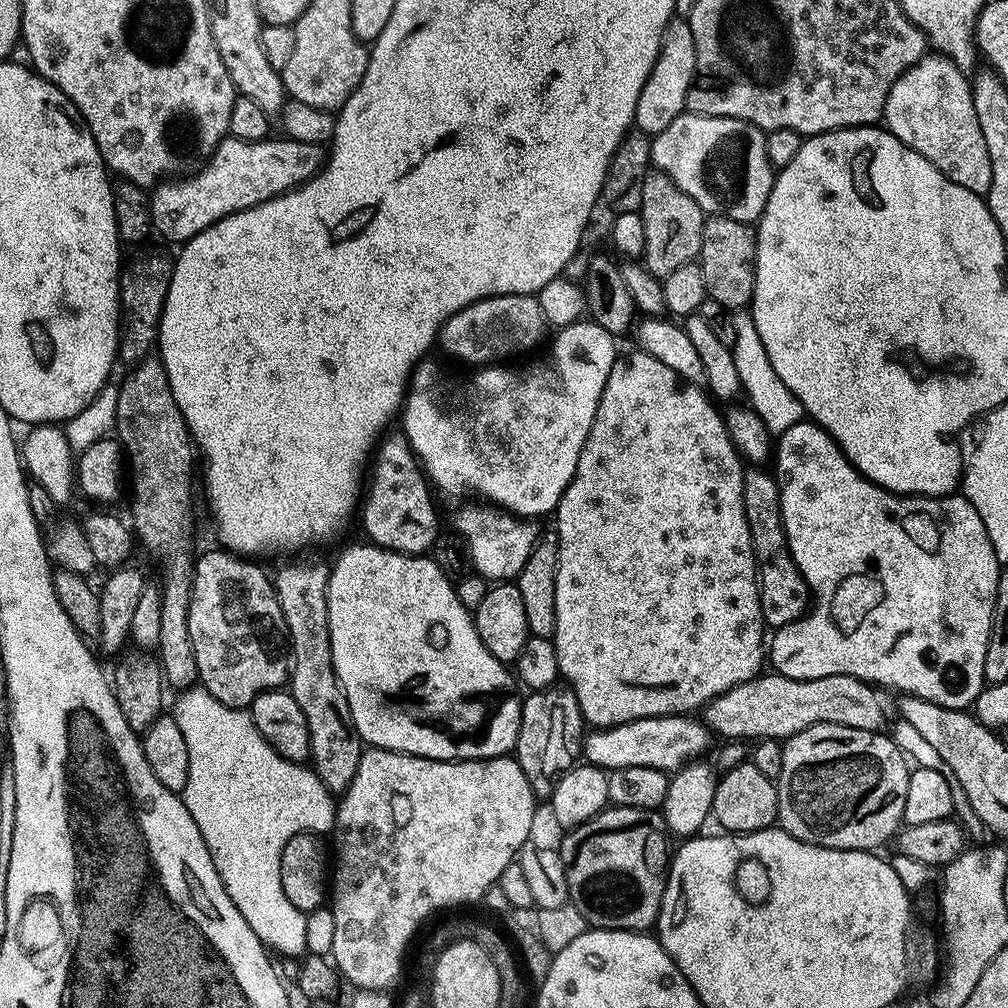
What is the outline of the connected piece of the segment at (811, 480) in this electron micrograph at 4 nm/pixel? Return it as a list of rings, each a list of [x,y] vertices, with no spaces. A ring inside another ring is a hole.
[[[801,422],[798,426],[790,426],[774,444],[774,475],[780,486],[780,522],[788,539],[788,549],[792,561],[798,566],[802,578],[806,578],[810,593],[811,607],[807,613],[792,624],[784,624],[775,629],[770,640],[770,664],[779,675],[795,680],[810,678],[830,678],[831,676],[853,676],[864,680],[877,689],[893,688],[896,694],[907,694],[926,698],[938,706],[967,709],[975,705],[981,692],[986,687],[984,663],[986,662],[986,646],[992,629],[992,615],[996,609],[996,591],[1002,571],[1002,562],[994,554],[994,546],[990,542],[990,534],[986,534],[986,526],[982,526],[982,518],[978,518],[978,510],[963,494],[946,496],[910,496],[899,492],[889,492],[887,488],[878,486],[844,457],[844,451],[838,447],[824,428],[815,422]]]

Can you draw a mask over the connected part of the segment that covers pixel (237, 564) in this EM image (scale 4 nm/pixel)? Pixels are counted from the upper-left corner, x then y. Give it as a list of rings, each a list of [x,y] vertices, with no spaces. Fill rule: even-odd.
[[[227,550],[208,552],[197,559],[192,574],[192,597],[188,611],[188,633],[194,646],[199,683],[218,702],[231,708],[247,709],[263,692],[283,689],[290,680],[290,637],[282,606],[278,606],[276,585],[264,577],[251,559]]]

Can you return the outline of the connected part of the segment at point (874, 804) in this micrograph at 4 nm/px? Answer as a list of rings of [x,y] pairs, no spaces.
[[[815,724],[783,741],[782,770],[778,779],[778,824],[807,844],[838,850],[880,850],[904,824],[906,786],[910,764],[883,731],[867,732],[850,726]]]

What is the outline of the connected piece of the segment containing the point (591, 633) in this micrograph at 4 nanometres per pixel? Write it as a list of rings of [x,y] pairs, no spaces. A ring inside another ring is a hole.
[[[632,350],[629,356],[617,355],[610,378],[602,390],[590,434],[582,446],[574,478],[557,506],[554,531],[558,542],[558,570],[554,578],[554,614],[560,675],[578,698],[585,725],[612,728],[627,720],[644,716],[679,716],[703,709],[715,696],[761,675],[760,663],[766,660],[766,625],[760,605],[760,582],[756,575],[756,555],[750,542],[750,526],[744,509],[744,469],[742,457],[728,437],[721,409],[716,409],[703,387],[681,380],[670,366],[658,362],[648,352]]]

